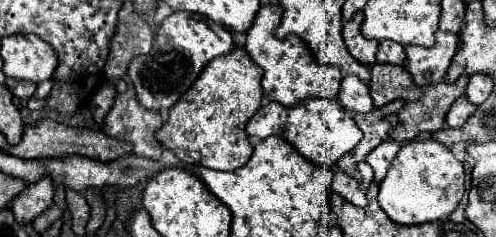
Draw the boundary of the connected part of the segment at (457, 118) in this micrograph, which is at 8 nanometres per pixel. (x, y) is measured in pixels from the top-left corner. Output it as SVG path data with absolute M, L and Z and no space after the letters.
M459 97L459 99L451 105L451 109L449 109L449 113L447 113L447 125L453 127L453 129L461 127L461 125L469 119L469 115L473 115L475 109L477 109L477 107L475 107L473 103L469 103L465 97Z

